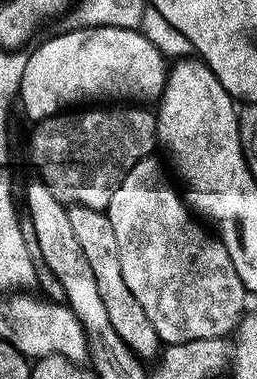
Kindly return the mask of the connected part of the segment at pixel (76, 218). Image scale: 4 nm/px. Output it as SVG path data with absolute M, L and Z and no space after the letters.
M72 205L67 210L71 227L74 229L83 252L86 253L87 263L91 266L95 284L98 285L99 296L102 297L102 302L106 305L107 316L110 317L115 332L125 342L125 345L143 360L148 361L151 355L153 357L159 356L162 344L158 333L154 329L154 325L150 325L150 317L146 317L142 305L138 305L134 293L130 293L130 288L122 278L122 261L118 257L118 240L114 234L114 225L110 225L107 214L98 209Z

